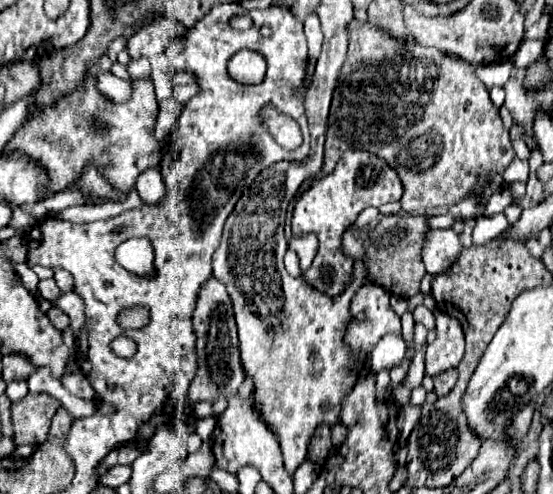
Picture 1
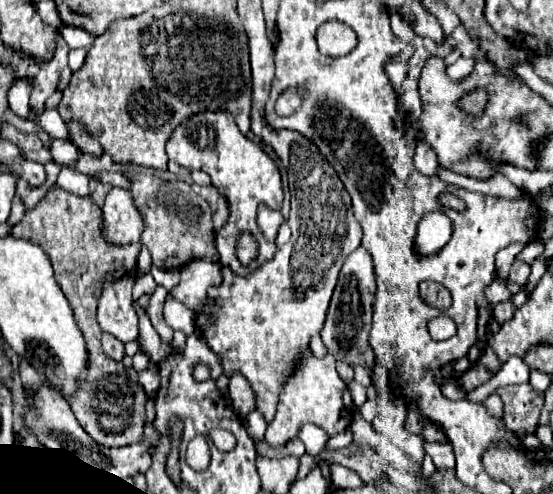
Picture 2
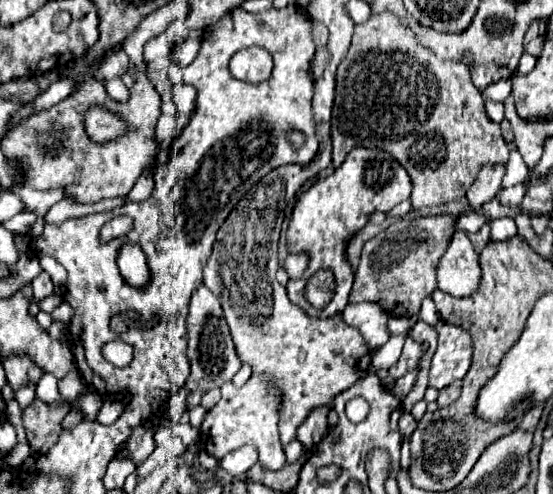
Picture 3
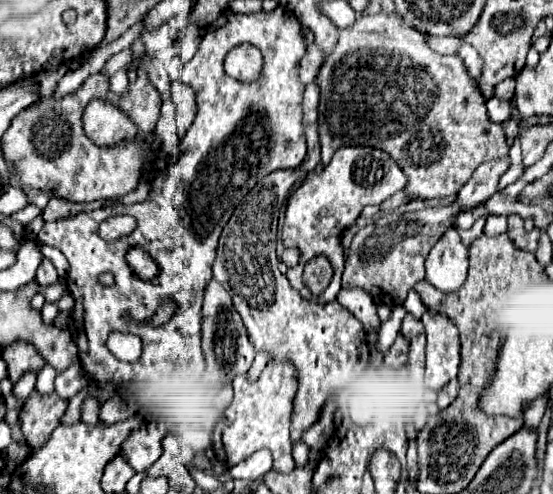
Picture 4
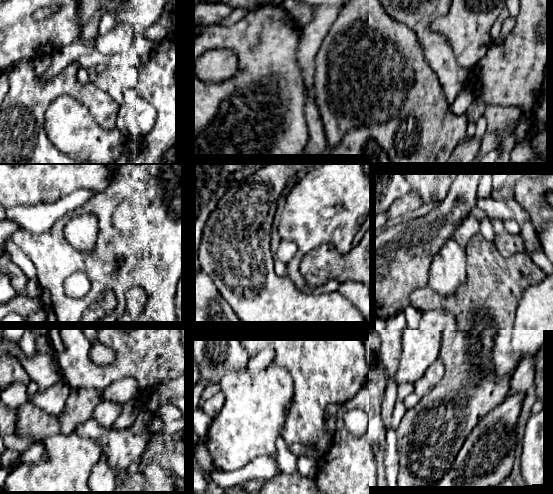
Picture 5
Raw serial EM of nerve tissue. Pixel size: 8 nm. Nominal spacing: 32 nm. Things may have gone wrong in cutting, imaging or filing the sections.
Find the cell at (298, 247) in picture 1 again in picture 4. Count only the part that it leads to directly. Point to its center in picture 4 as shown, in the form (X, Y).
(291, 256)

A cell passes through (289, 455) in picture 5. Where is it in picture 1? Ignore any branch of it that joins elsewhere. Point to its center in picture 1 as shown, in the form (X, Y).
(305, 476)

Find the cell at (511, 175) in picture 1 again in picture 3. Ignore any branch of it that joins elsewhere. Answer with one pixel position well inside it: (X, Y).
(517, 170)

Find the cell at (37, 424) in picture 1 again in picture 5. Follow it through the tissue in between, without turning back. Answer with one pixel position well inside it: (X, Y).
(32, 421)

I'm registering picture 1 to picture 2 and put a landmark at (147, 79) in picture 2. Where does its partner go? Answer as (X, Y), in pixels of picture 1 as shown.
(427, 120)

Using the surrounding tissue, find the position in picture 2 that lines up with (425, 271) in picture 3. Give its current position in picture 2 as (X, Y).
(150, 227)

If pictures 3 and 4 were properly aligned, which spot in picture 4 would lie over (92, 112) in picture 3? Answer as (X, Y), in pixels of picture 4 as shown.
(94, 109)

